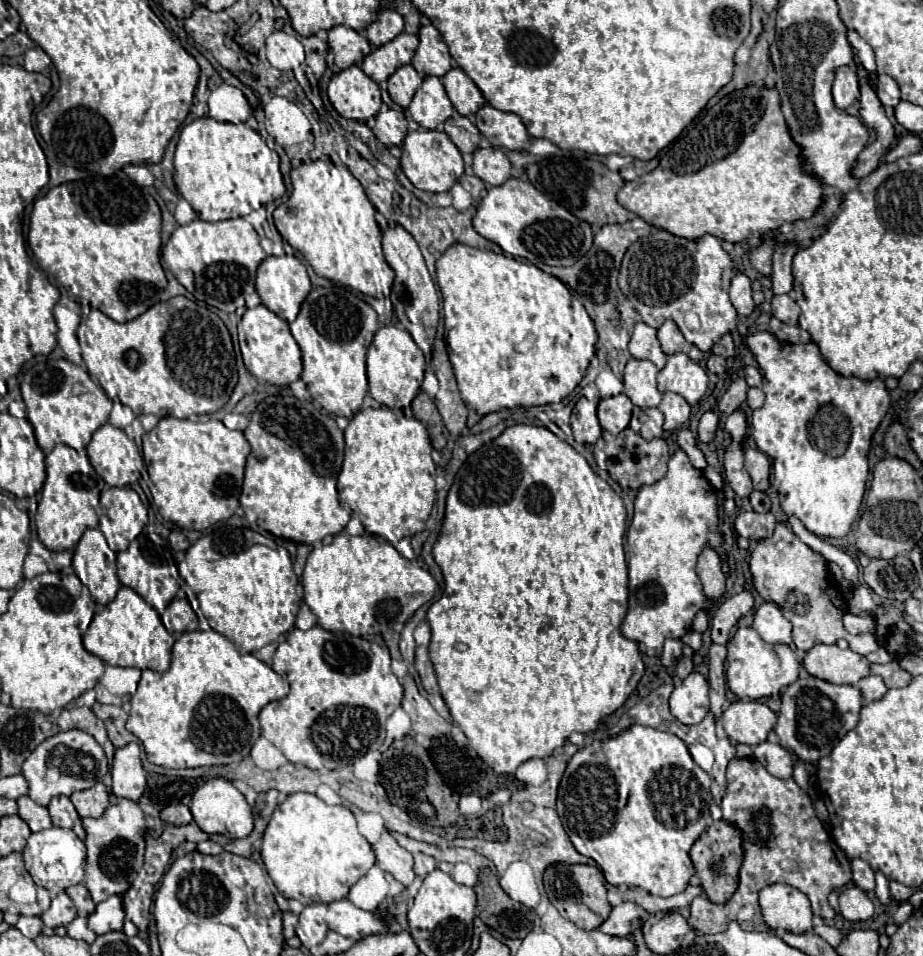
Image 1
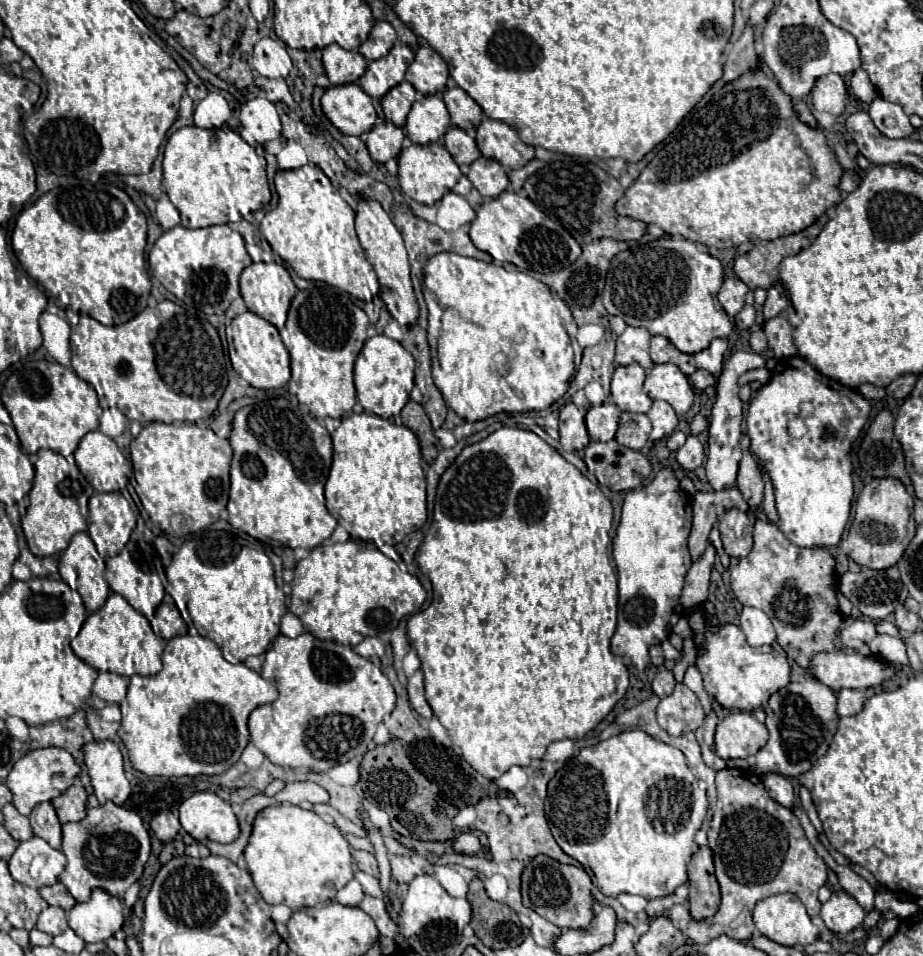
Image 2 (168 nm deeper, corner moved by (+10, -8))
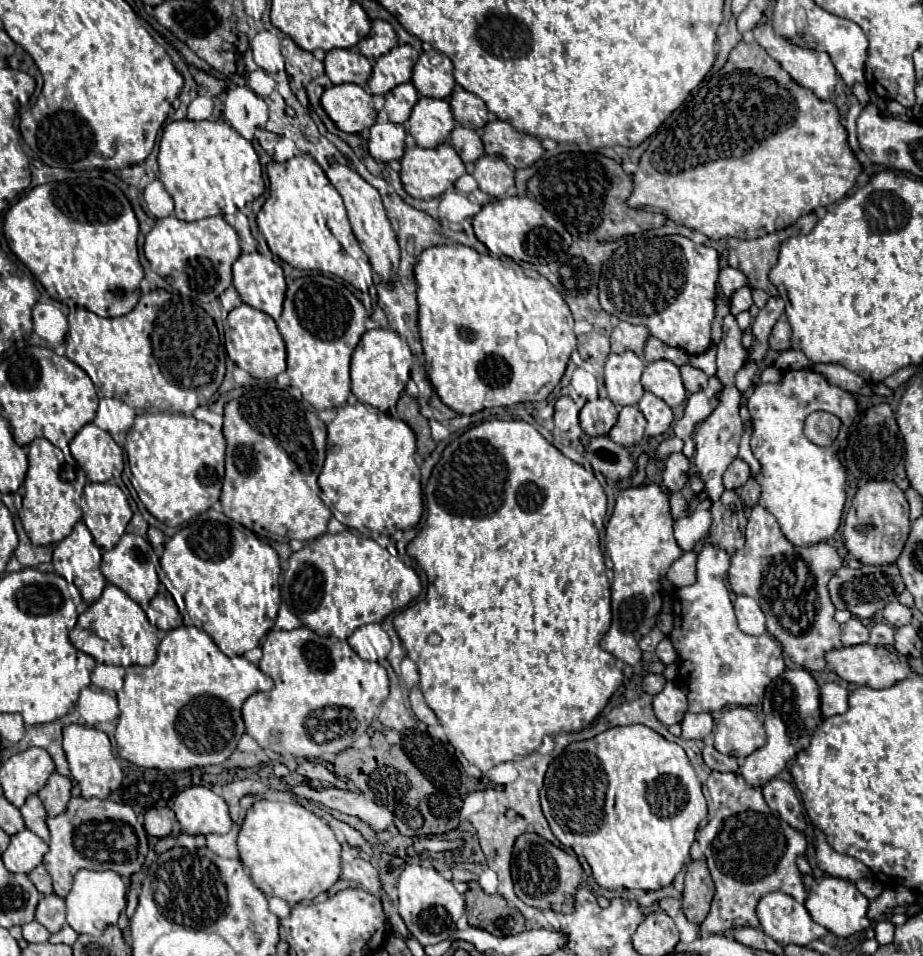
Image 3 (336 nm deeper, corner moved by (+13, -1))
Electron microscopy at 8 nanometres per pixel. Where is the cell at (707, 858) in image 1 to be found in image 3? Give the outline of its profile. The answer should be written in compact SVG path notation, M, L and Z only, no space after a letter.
M690 861L686 865L686 881L684 881L684 901L682 911L690 923L702 923L710 911L714 895L714 883L710 879L708 867L702 861Z

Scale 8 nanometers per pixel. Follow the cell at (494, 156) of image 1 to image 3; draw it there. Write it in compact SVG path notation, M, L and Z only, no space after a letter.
M492 155L480 157L476 161L476 169L472 175L480 191L492 197L504 195L514 185L514 171L510 169L510 165L506 165L500 157L492 157Z

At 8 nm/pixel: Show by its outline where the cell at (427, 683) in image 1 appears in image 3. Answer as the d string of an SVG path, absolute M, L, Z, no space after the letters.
M414 687L414 689L410 691L410 705L412 705L414 715L416 715L422 723L426 723L426 725L436 725L436 723L438 723L438 719L436 719L436 715L434 715L434 711L424 703L422 691L420 691L418 687Z

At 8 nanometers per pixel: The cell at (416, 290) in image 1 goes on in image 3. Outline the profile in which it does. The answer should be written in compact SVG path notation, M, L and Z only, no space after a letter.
M330 163L330 167L326 169L326 177L330 179L330 183L336 187L336 191L344 199L352 231L354 231L362 251L368 255L372 269L380 275L382 281L396 279L396 271L398 271L398 263L400 263L400 247L396 241L396 233L392 231L390 221L386 217L380 193L372 185L368 185L362 177L358 177L358 173L354 173L350 167L340 165L340 163Z

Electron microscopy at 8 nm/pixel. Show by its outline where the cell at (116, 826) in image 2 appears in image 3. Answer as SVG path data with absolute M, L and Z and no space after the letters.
M70 799L68 809L56 817L46 819L50 829L50 851L44 855L44 867L52 875L54 893L66 897L72 889L72 877L78 869L116 871L130 877L140 871L148 853L148 835L138 823L132 807L108 799Z

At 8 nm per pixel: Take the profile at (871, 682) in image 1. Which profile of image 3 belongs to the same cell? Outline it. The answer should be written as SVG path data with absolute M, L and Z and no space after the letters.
M826 683L820 687L820 709L822 717L832 717L848 709L848 691L838 683Z

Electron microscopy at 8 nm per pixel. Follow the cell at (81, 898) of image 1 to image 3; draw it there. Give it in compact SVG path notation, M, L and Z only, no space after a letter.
M38 865L36 869L32 869L28 873L28 877L30 877L30 881L34 881L34 885L40 893L44 893L44 895L52 893L52 879L50 879L50 873L44 869L44 865Z

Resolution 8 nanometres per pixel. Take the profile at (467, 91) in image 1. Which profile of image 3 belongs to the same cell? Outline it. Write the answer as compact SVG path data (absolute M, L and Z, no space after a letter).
M456 87L452 97L450 97L450 107L454 113L454 119L462 125L462 127L470 127L474 131L486 127L486 123L490 121L490 113L484 105L484 101L480 97L476 97L474 93L464 91L462 87Z

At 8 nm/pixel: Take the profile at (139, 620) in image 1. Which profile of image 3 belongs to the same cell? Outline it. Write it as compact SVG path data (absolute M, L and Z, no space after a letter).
M106 585L102 597L78 617L76 627L70 631L70 641L76 649L92 655L98 663L122 667L152 665L160 645L158 631L152 629L142 607L116 585Z

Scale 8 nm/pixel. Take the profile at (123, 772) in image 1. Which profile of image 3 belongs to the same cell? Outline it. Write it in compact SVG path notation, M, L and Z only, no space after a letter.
M68 725L62 729L62 749L66 753L66 761L70 765L70 773L82 789L82 797L106 799L112 791L116 791L122 783L122 769L112 755L112 745L106 733L98 729L90 729L84 725Z

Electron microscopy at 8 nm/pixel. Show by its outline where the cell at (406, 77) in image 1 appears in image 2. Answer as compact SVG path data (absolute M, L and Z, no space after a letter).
M409 82L397 84L395 88L391 88L381 98L381 106L383 106L385 118L391 120L397 126L405 124L405 118L407 118L409 108L411 108L413 102L415 102L415 88Z

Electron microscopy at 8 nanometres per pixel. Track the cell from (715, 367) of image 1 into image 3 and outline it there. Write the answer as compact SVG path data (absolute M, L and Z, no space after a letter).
M690 365L680 367L680 371L682 371L682 381L684 381L684 387L686 387L688 393L696 393L696 391L700 391L700 389L706 389L708 377L706 377L704 371L694 369L694 367L690 367Z

